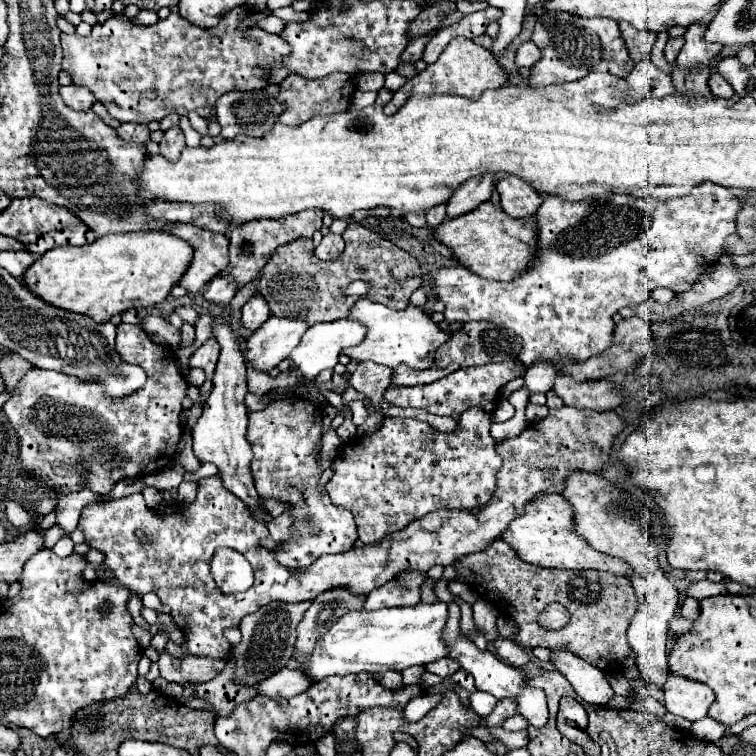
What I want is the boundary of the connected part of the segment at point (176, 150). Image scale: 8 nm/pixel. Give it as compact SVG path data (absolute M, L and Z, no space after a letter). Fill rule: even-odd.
M172 127L170 131L164 133L164 139L160 143L160 155L172 163L176 163L180 159L180 153L184 151L186 143L184 143L184 133L180 131L180 127Z

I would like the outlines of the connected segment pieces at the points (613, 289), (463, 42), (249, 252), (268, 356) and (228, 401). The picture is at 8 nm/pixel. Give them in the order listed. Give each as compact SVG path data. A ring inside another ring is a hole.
M704 183L693 187L688 197L660 203L640 201L628 195L612 195L600 201L568 203L560 197L546 197L536 213L540 249L532 267L514 281L482 281L470 269L450 267L432 271L436 295L446 303L446 321L492 321L512 329L522 337L524 349L520 361L534 365L544 359L586 361L594 353L608 349L614 321L612 315L628 305L644 303L656 287L666 287L674 293L692 289L696 279L724 255L724 239L736 233L736 213L742 201L736 189Z
M456 37L452 43L448 43L448 47L440 53L438 61L428 65L422 73L414 75L412 79L408 79L404 83L404 87L400 87L398 91L394 91L392 101L384 107L386 115L396 113L410 95L422 95L422 93L452 93L452 95L460 95L460 97L468 97L468 99L478 99L486 89L498 89L508 81L506 71L498 65L498 61L492 57L492 53L480 45L476 45L474 41L468 41L464 37Z
M306 209L294 215L288 215L280 221L268 221L268 219L260 219L260 221L248 221L244 225L236 225L228 237L230 237L230 265L226 267L226 271L222 271L220 275L230 275L238 287L244 287L248 281L252 281L258 271L262 269L262 265L266 265L268 257L272 255L272 251L278 245L290 243L294 239L300 237L312 237L314 231L318 231L322 227L322 215L320 209Z
M270 317L248 341L246 341L246 361L258 371L272 371L282 359L286 359L292 349L300 343L306 333L308 323Z
M214 317L212 319L212 333L214 339L220 343L222 353L216 365L216 373L213 376L213 389L210 393L202 417L192 427L194 437L194 453L202 463L214 463L222 475L222 484L232 495L236 495L248 509L252 509L252 515L256 521L268 523L272 517L262 509L260 497L254 487L254 479L250 473L250 461L252 461L252 449L246 441L246 423L248 423L248 409L244 405L244 397L248 393L246 387L246 365L240 351L240 335L232 329L232 323L226 317Z

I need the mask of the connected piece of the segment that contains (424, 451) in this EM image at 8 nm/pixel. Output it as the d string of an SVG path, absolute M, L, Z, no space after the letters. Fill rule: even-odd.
M472 407L458 417L458 427L450 433L442 433L420 419L384 419L380 429L372 435L360 435L346 449L340 449L332 463L332 479L326 485L332 505L348 509L358 527L358 539L366 545L380 541L388 533L404 529L408 523L422 519L424 515L448 507L448 509L474 509L486 505L496 491L496 473L502 467L502 457L494 449L490 437L492 419L484 417L482 407Z

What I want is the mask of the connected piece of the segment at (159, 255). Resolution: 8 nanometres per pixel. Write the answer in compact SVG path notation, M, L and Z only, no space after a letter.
M110 233L84 247L56 247L40 255L24 273L24 287L64 311L106 323L128 309L162 303L192 261L192 247L166 233Z

